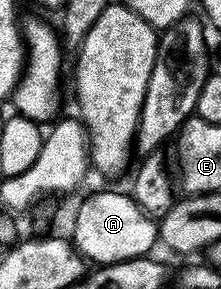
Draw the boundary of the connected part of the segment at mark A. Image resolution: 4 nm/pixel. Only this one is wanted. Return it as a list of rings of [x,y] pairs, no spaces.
[[[96,190],[83,200],[72,243],[87,261],[97,265],[115,264],[149,255],[159,241],[159,225],[129,194]]]

